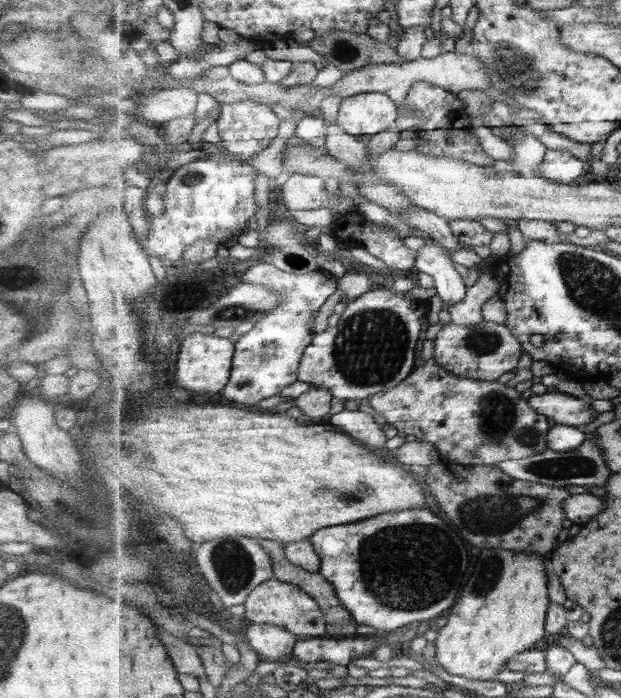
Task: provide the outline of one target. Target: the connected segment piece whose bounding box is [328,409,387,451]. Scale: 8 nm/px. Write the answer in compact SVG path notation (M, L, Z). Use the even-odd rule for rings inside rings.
M343 410L330 416L329 424L345 434L351 435L355 441L369 447L370 450L383 451L387 444L387 436L381 425L375 422L373 415L357 410Z

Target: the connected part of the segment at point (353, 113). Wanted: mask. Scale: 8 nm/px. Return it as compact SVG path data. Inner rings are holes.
M363 93L345 97L338 123L353 136L381 134L399 118L398 104L387 94Z

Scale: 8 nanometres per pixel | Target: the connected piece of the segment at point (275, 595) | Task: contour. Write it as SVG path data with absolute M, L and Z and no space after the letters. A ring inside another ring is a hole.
M271 579L257 586L245 601L245 618L255 624L273 624L297 636L327 637L326 615L319 602L294 583Z

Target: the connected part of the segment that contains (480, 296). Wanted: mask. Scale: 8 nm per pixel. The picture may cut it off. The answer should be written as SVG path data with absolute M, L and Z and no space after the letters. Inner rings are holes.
M493 270L483 271L474 285L469 287L467 296L448 308L451 322L458 325L477 325L485 320L483 307L485 303L499 292L499 281Z

